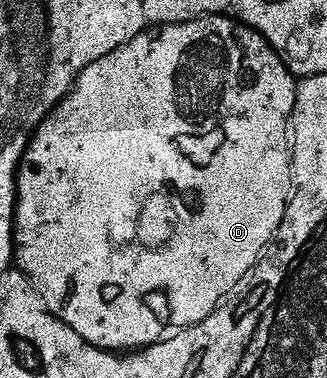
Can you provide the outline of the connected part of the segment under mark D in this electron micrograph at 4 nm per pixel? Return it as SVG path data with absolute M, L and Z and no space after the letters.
M198 16L190 20L181 20L178 24L165 24L159 30L149 31L147 34L137 34L127 43L105 51L101 64L89 68L84 80L79 82L75 93L68 99L64 108L56 113L47 123L43 123L38 138L32 144L32 152L23 163L20 171L19 183L21 185L20 219L18 235L18 262L21 273L30 281L31 287L44 299L44 307L60 317L64 324L74 330L84 340L96 340L99 344L140 344L140 340L152 340L168 320L172 320L174 327L180 329L180 320L189 320L193 324L201 324L205 318L221 307L220 299L231 288L236 287L248 274L253 271L260 257L264 254L272 239L280 229L284 220L284 211L288 208L290 199L290 185L292 184L292 157L290 155L290 121L292 107L296 104L297 81L290 71L289 65L280 58L279 52L264 39L263 36L252 31L251 28L235 21L231 16Z

